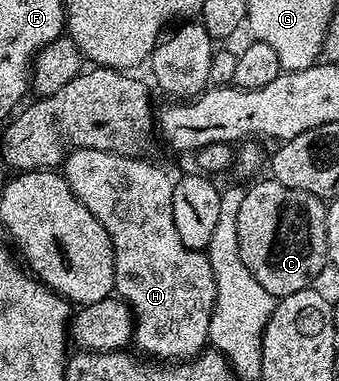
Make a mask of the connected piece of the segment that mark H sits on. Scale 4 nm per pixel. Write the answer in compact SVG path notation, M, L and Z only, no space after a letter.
M74 149L63 162L63 176L79 203L103 223L103 231L107 231L111 239L115 263L113 287L116 296L128 303L133 312L132 344L138 345L142 354L150 353L145 354L150 358L165 363L185 363L198 356L209 341L215 277L211 275L208 252L183 247L183 239L179 239L179 231L175 231L175 215L171 211L174 178L145 160L98 149Z

